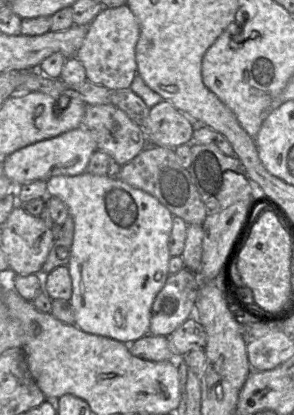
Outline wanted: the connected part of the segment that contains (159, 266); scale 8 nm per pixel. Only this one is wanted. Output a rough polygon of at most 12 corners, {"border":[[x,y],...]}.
{"border":[[54,176],[74,324],[149,334],[173,215],[118,177]]}

